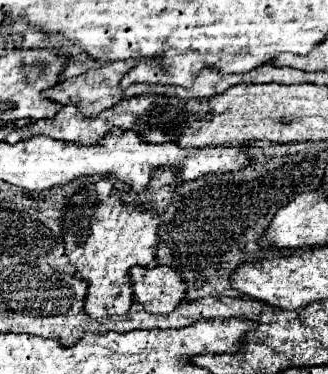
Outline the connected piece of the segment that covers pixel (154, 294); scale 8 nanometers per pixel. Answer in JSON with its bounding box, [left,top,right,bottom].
[133,266,185,314]

